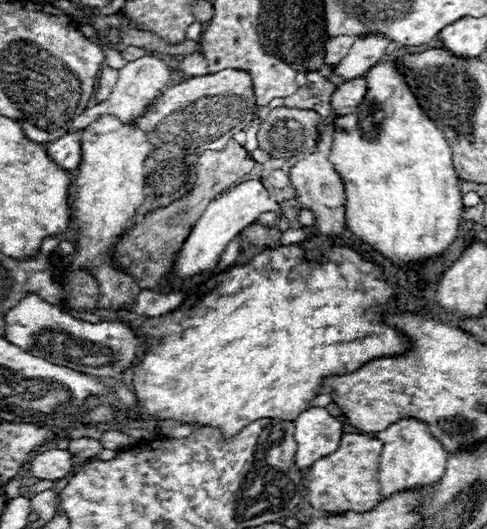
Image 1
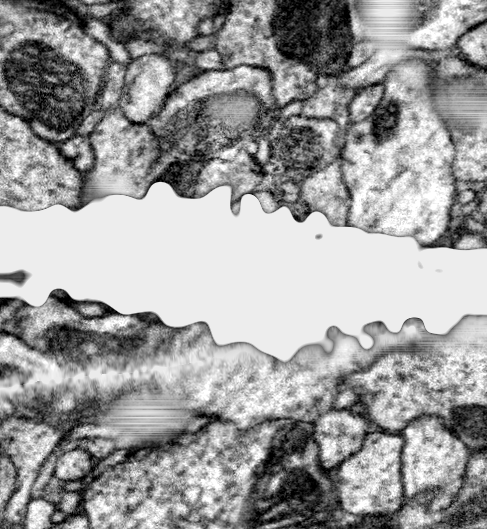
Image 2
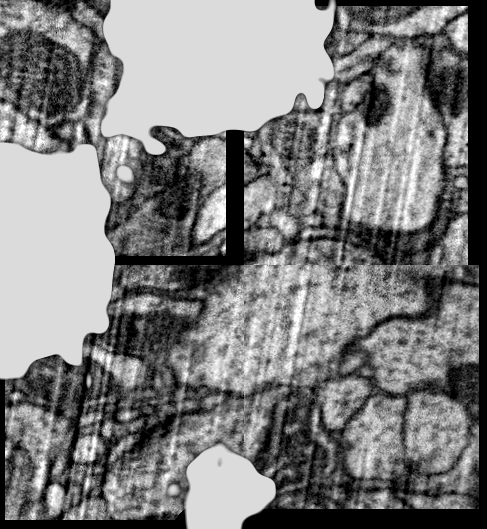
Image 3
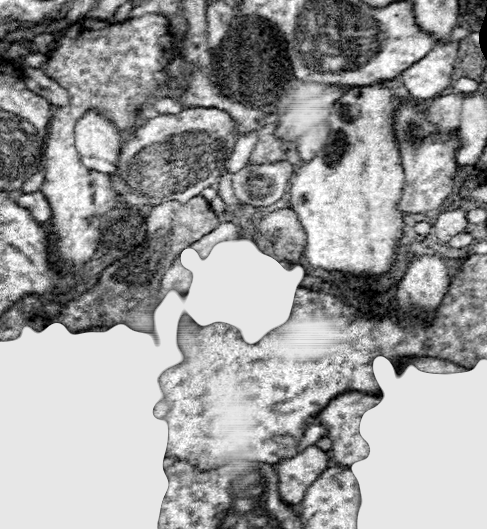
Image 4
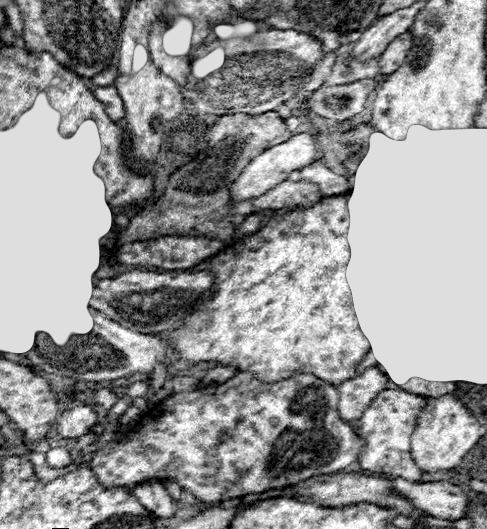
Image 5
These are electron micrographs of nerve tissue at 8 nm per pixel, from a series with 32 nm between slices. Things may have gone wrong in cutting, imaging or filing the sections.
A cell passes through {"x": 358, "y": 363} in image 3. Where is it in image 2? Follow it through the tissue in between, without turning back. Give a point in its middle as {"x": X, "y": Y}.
{"x": 348, "y": 397}

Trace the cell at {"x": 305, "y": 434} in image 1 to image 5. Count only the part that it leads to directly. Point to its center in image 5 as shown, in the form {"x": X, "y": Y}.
{"x": 354, "y": 397}

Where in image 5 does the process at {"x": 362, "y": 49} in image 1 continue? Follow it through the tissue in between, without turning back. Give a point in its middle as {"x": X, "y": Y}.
{"x": 378, "y": 36}

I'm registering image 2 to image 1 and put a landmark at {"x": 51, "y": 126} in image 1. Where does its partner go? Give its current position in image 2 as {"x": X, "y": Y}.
{"x": 61, "y": 126}

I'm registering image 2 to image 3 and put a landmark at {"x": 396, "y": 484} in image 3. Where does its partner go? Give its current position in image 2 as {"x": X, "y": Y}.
{"x": 393, "y": 521}

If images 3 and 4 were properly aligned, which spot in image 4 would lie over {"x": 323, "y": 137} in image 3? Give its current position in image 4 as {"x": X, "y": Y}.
{"x": 283, "y": 186}

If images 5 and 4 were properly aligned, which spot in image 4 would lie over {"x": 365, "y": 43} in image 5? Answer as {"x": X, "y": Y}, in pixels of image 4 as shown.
{"x": 283, "y": 127}

